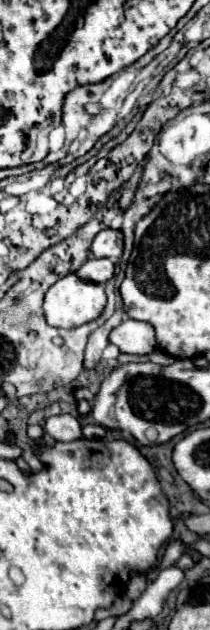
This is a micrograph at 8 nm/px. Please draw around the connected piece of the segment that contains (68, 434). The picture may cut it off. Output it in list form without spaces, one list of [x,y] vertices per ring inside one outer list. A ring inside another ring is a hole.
[[[74,415],[50,417],[44,425],[46,433],[56,441],[76,441],[82,437],[82,425]]]

